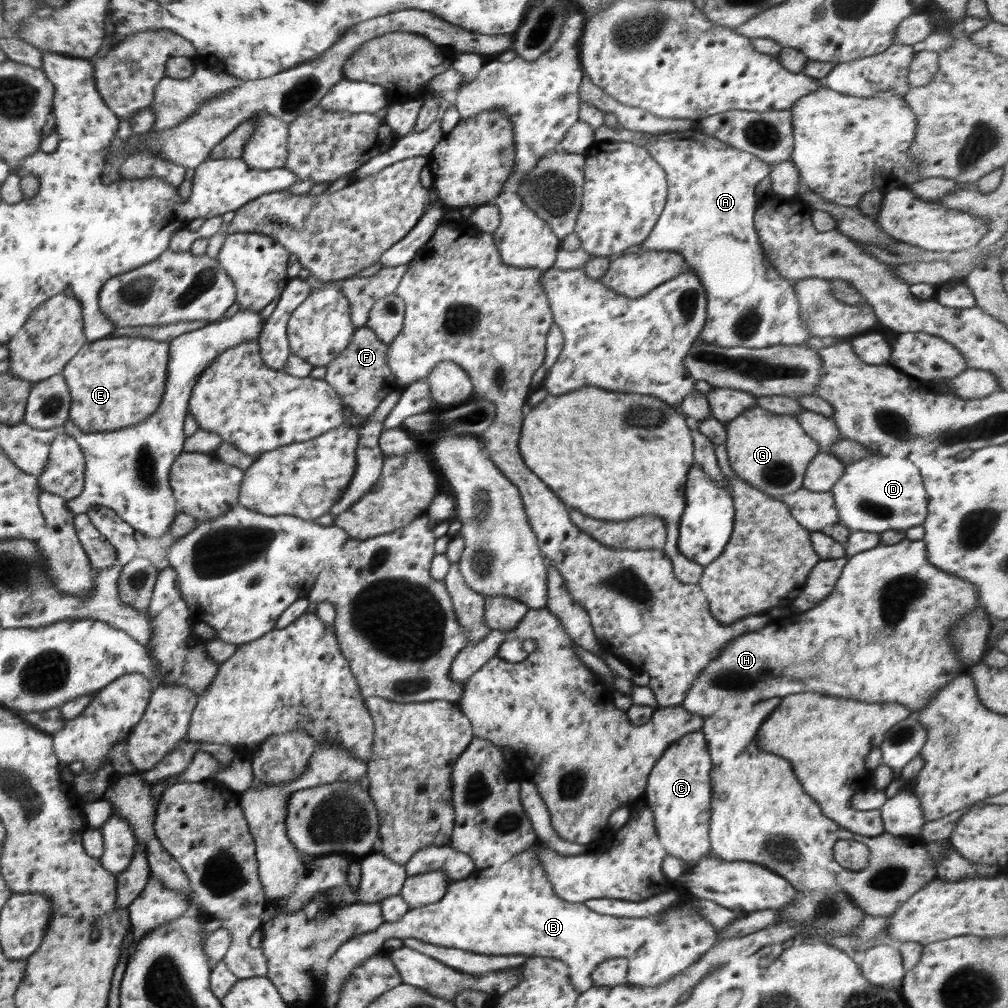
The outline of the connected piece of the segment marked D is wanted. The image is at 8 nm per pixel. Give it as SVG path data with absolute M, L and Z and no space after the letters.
M880 451L845 465L840 480L832 487L832 498L838 510L838 523L851 531L882 533L923 525L927 518L928 496L920 473L912 462L895 453Z

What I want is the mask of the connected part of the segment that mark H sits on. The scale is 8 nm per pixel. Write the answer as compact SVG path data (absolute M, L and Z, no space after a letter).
M902 539L898 544L878 545L870 550L856 554L848 559L840 578L836 581L832 592L818 605L806 612L790 612L783 618L769 621L761 630L746 633L735 638L720 654L718 658L710 661L710 664L697 676L694 684L689 687L688 694L681 705L690 714L699 714L703 718L716 712L732 710L737 706L751 705L775 696L786 697L798 693L818 692L828 696L852 698L862 702L886 703L896 702L909 708L911 712L919 712L924 708L933 696L939 693L949 682L962 675L968 675L972 666L965 665L957 655L957 650L950 638L950 631L958 625L958 621L967 616L971 610L979 608L979 592L968 581L944 570L936 570L926 558L925 542L920 540Z

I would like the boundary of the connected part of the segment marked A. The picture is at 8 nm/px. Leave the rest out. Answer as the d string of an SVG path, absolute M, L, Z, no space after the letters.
M688 131L651 133L654 139L649 141L647 144L641 144L643 147L646 147L648 154L650 154L652 158L655 158L656 162L665 170L668 190L666 204L664 205L662 214L658 217L657 223L650 231L650 234L646 237L646 240L643 243L640 243L640 246L642 246L644 250L672 250L680 253L684 257L689 268L693 270L693 272L696 273L696 276L701 280L705 292L707 293L707 317L706 322L704 323L704 328L699 334L699 340L701 342L706 344L714 343L724 348L746 347L751 349L761 349L778 344L807 346L806 342L813 336L813 334L805 327L805 322L801 319L800 305L796 293L792 290L794 282L787 278L782 278L780 274L776 272L772 263L766 258L761 244L759 243L758 233L756 232L753 221L754 213L759 203L756 194L756 186L758 186L760 180L770 174L772 167L769 162L760 160L752 154L726 145L726 143L722 143L720 140L712 136L702 134L699 138L694 140L690 134L691 133Z

